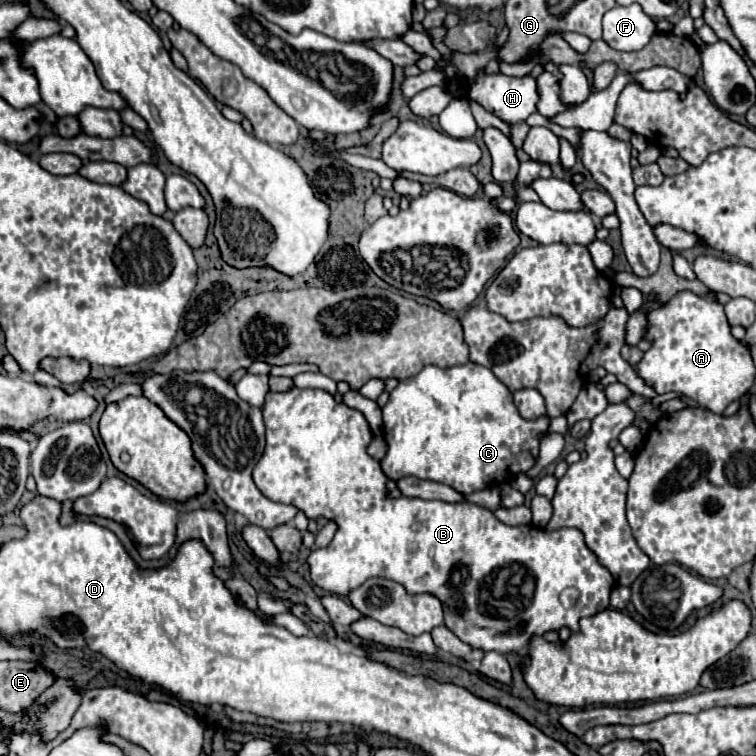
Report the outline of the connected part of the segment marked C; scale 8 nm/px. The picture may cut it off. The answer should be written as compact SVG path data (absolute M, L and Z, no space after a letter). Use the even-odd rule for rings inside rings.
M473 362L451 368L425 366L419 374L401 380L389 394L389 402L383 408L383 436L387 442L387 454L381 460L381 470L391 480L415 476L421 480L447 484L461 494L471 494L503 482L503 474L509 478L511 474L519 474L535 466L539 460L539 440L547 434L547 428L547 416L537 420L521 418L509 388L501 384L489 368Z

